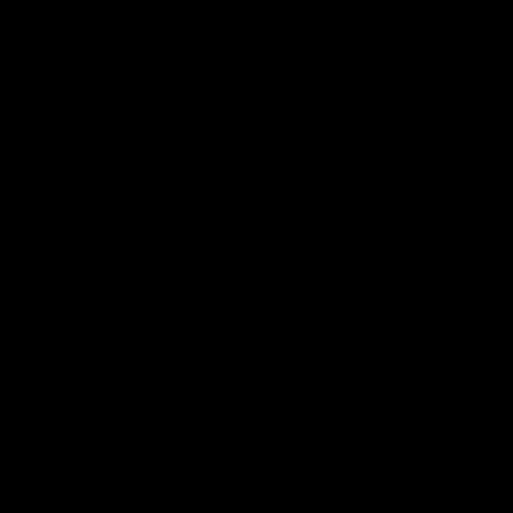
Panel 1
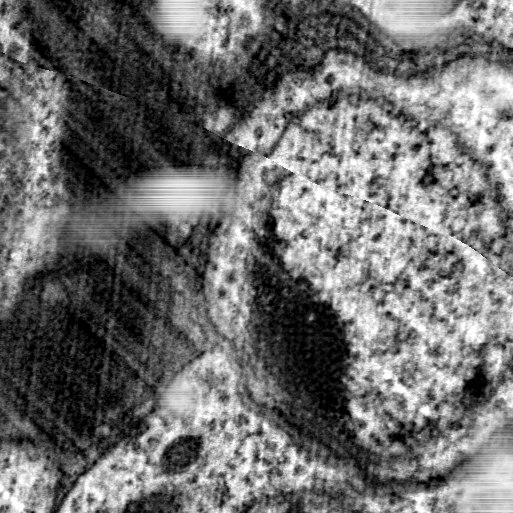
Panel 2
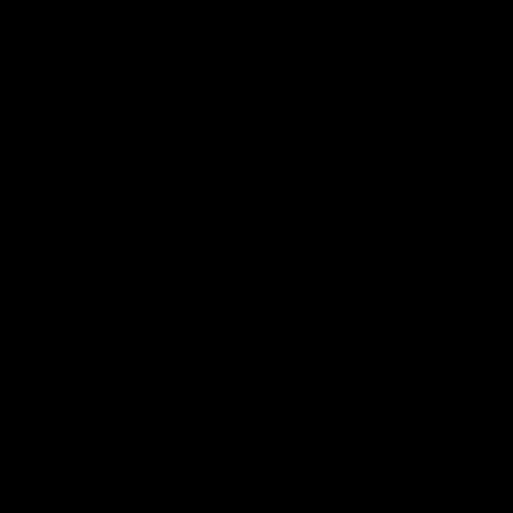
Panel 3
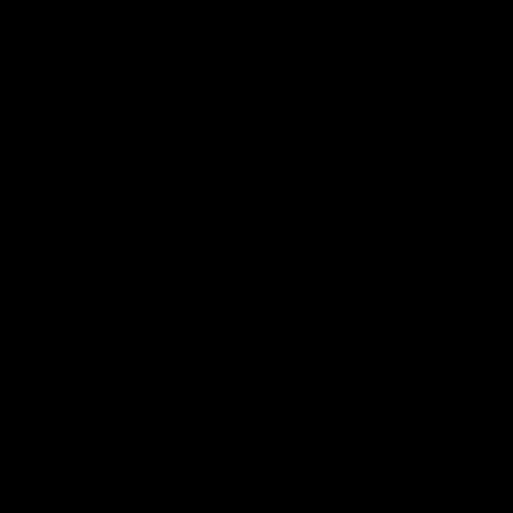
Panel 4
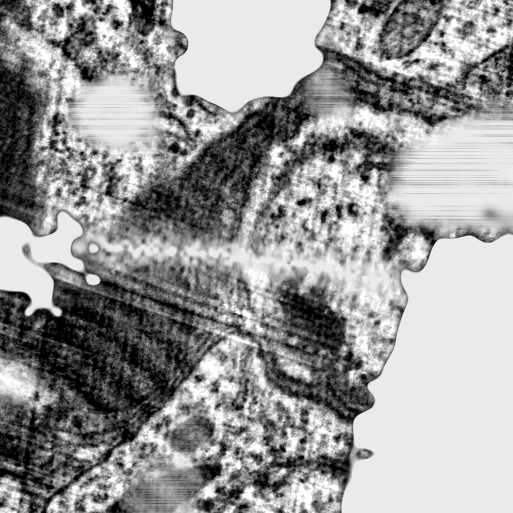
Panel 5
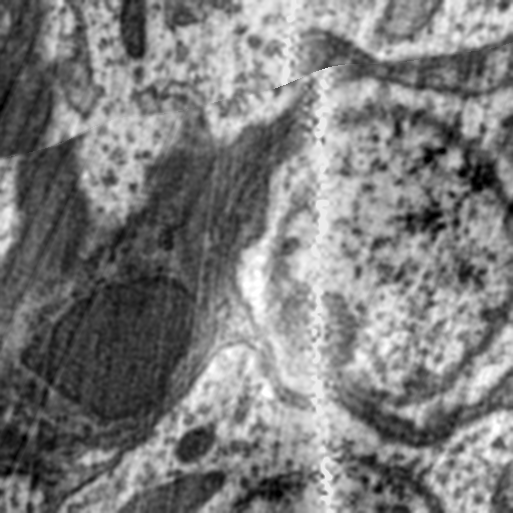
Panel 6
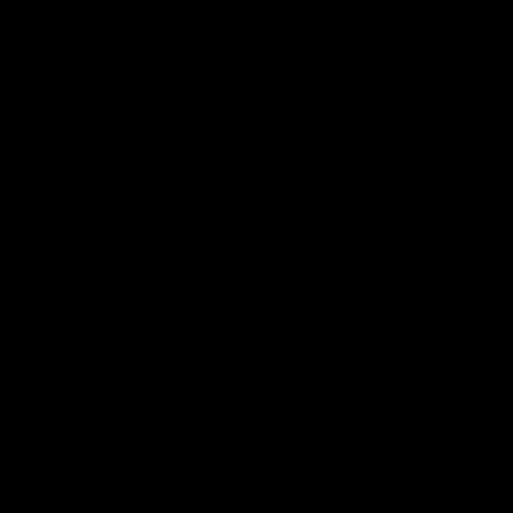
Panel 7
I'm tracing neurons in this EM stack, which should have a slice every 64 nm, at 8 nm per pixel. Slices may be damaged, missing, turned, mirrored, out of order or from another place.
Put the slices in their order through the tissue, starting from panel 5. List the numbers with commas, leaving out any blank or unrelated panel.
5, 6, 2

